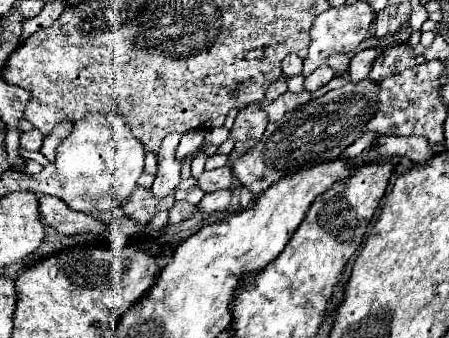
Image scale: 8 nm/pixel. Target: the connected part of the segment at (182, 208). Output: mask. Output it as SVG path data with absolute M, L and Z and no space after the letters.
M175 202L175 206L169 210L169 222L177 224L183 222L187 218L191 218L197 212L197 206L189 204L189 202Z

